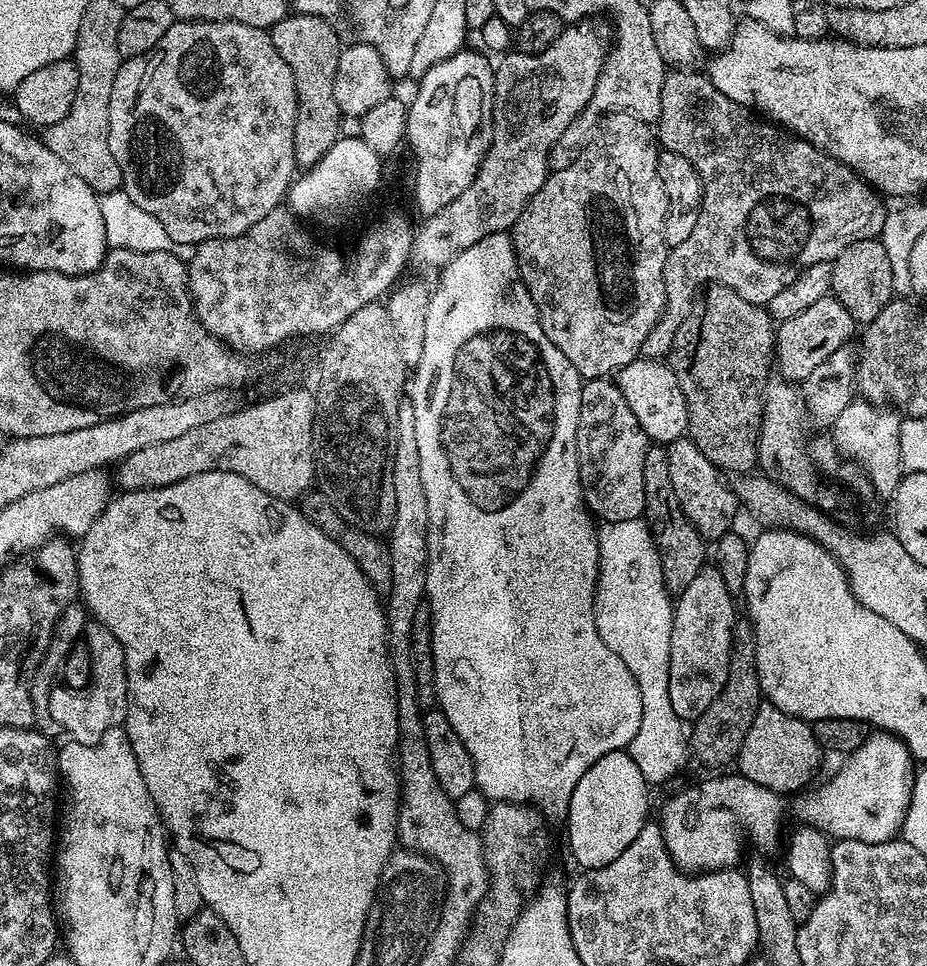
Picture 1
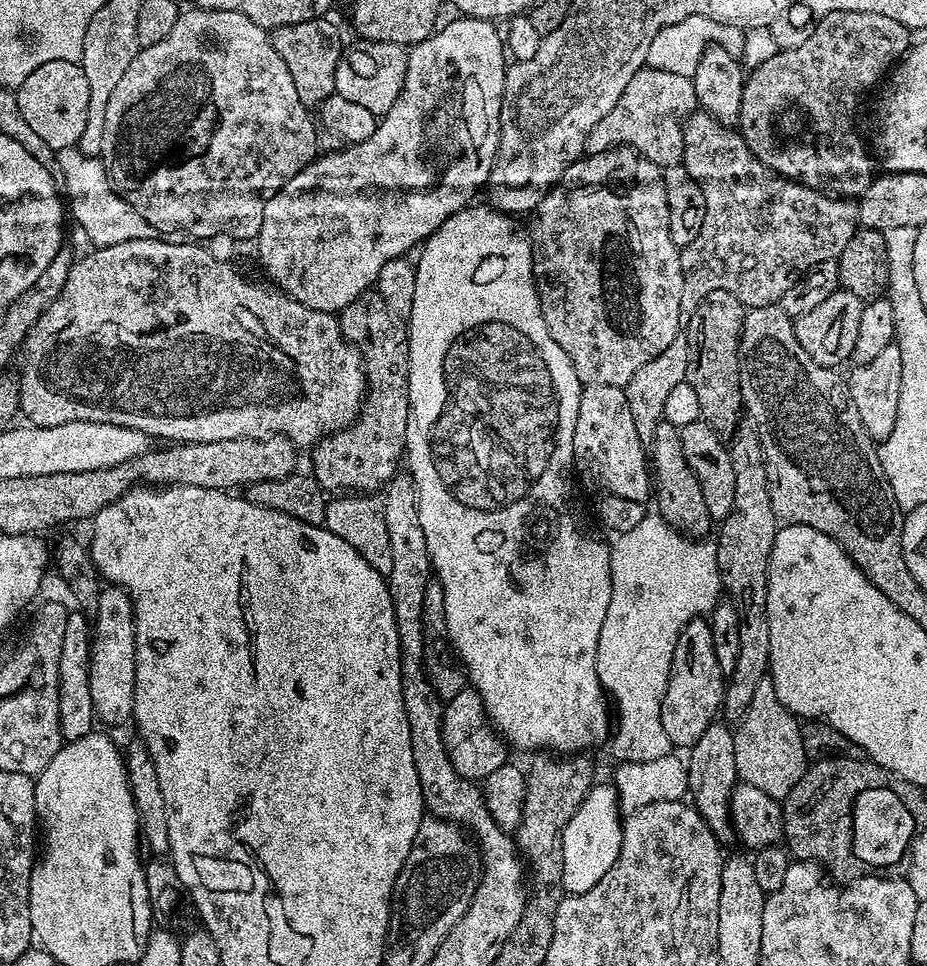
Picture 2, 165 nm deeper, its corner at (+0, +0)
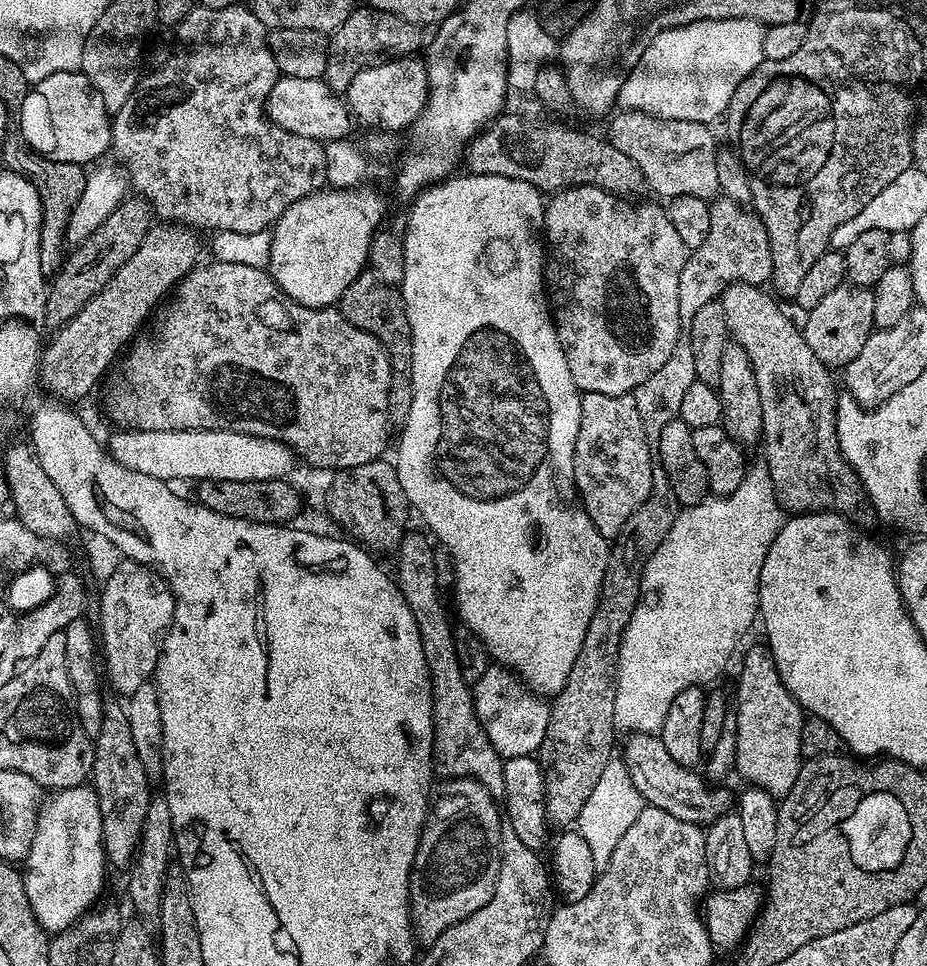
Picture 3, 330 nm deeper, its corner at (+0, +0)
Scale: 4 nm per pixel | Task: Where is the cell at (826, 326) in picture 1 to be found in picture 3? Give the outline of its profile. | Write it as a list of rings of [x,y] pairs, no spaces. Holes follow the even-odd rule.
[[[845,282],[838,286],[838,290],[826,294],[818,306],[807,309],[805,316],[808,317],[802,323],[806,346],[818,354],[823,364],[843,366],[858,358],[862,346],[866,346],[866,338],[874,330],[874,298],[872,288]]]

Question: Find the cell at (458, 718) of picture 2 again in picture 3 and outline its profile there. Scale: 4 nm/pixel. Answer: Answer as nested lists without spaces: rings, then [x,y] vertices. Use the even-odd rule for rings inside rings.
[[[489,666],[486,674],[471,685],[474,710],[490,738],[490,746],[498,750],[505,760],[536,756],[542,742],[546,739],[546,726],[552,713],[549,701],[525,686],[524,682],[512,671],[503,666]]]

